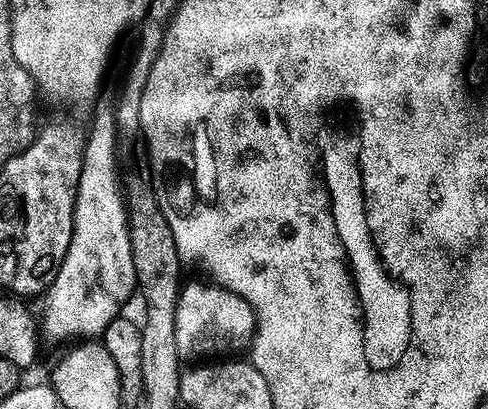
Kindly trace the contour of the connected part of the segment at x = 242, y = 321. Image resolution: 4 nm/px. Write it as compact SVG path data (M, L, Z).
M212 281L189 283L177 292L175 305L175 349L182 361L205 361L210 357L229 357L248 348L253 342L253 332L257 329L257 318L239 297L226 287L218 287Z

